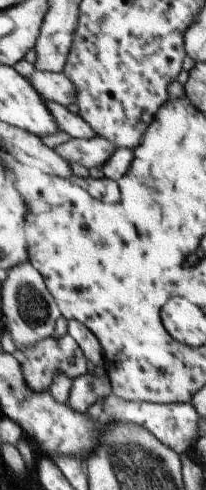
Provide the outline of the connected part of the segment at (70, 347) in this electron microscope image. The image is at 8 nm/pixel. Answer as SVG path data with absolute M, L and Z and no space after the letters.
M64 334L59 338L47 336L35 343L21 346L20 350L16 352L16 359L25 385L35 393L48 391L48 387L51 385L53 376L56 373L62 373L72 380L87 372L85 356L69 334Z

